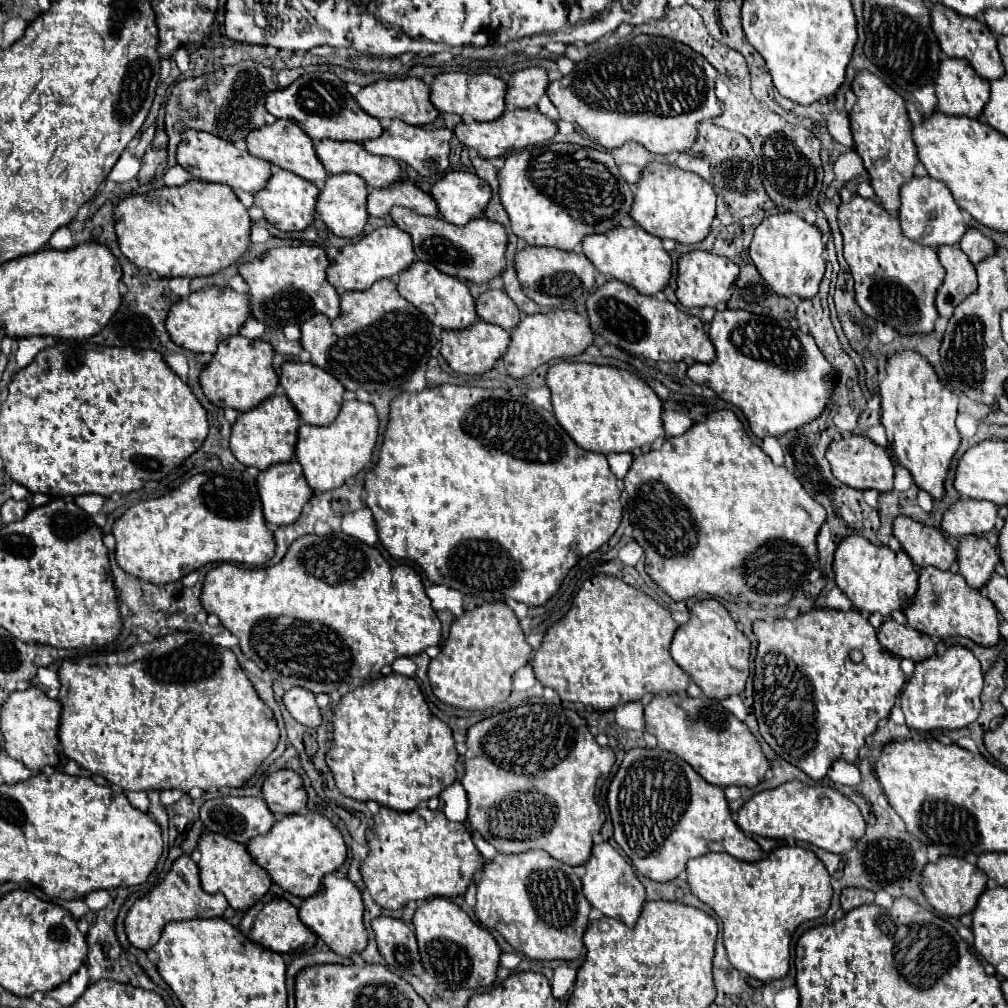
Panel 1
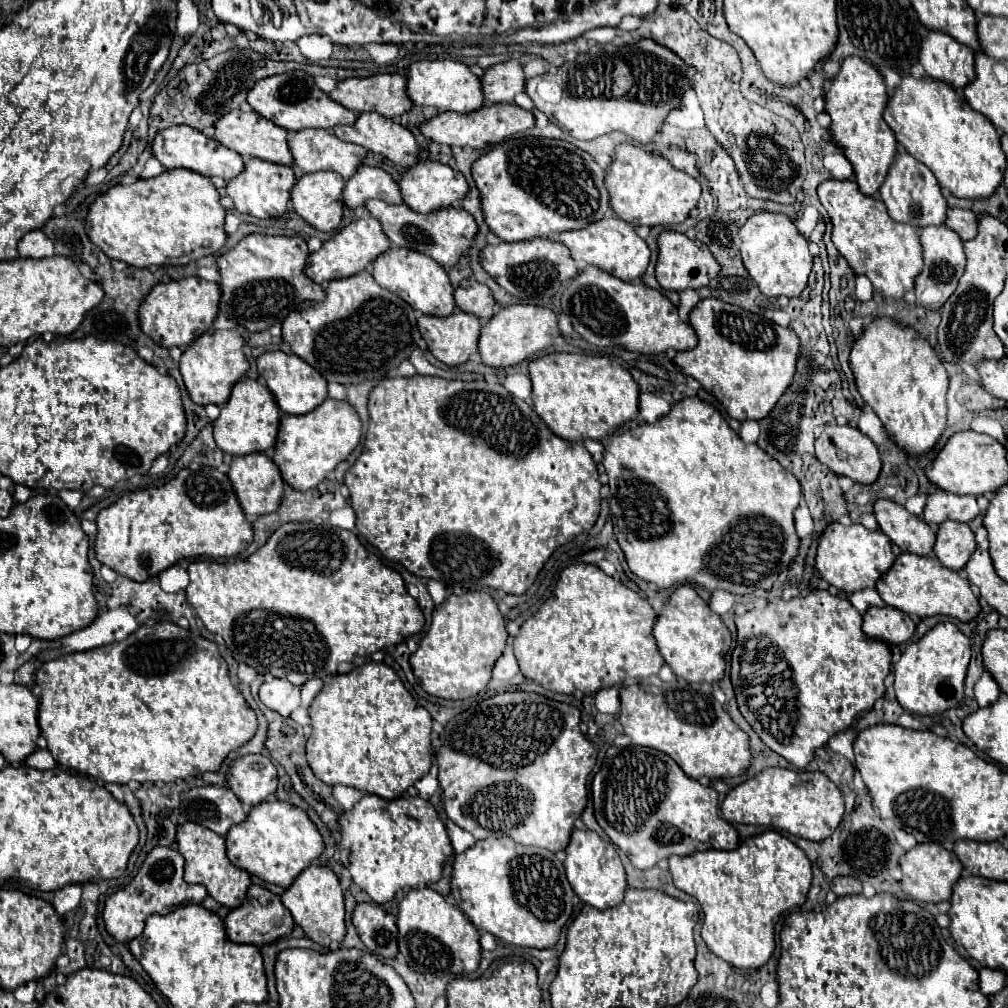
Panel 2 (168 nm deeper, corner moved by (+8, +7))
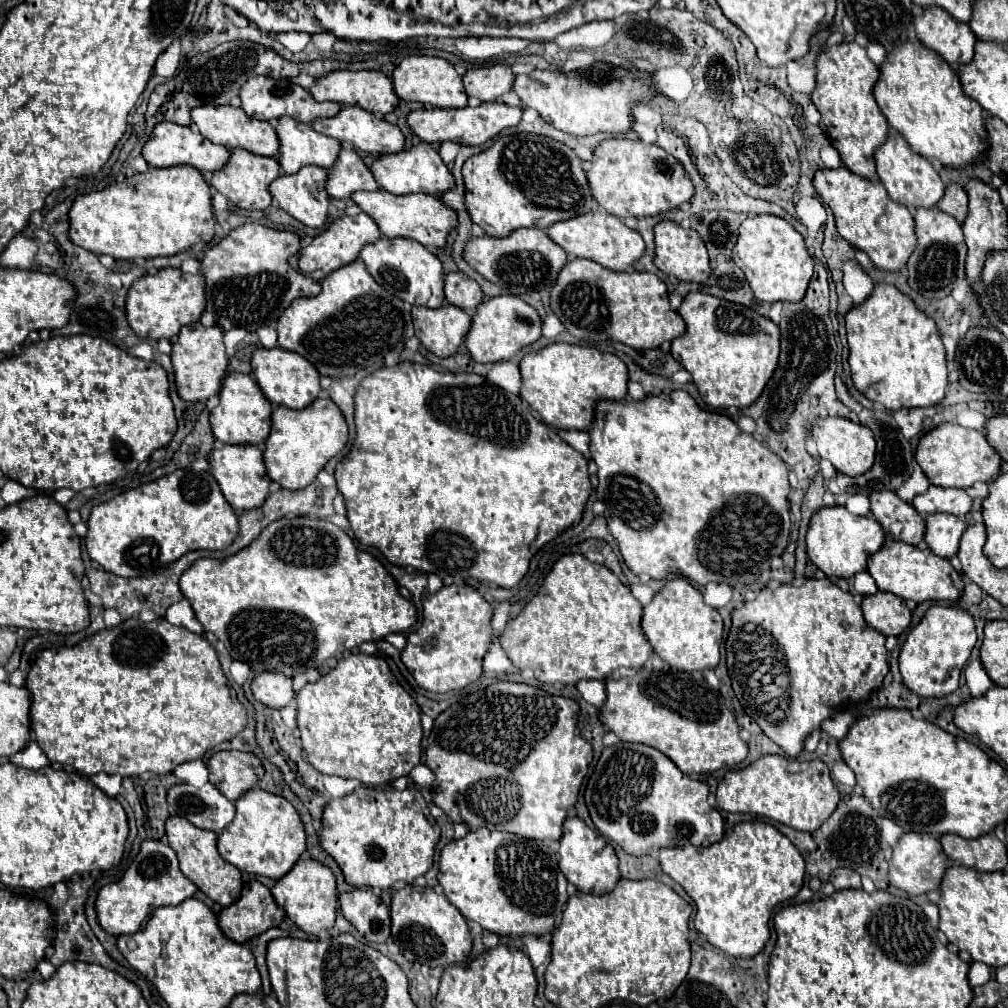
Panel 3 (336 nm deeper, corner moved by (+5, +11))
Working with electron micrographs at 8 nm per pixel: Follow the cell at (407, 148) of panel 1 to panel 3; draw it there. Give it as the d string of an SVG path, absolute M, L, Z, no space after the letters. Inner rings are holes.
M349 106L349 108L343 108L337 116L333 118L319 118L313 122L313 128L319 132L319 134L325 134L325 136L331 136L331 138L337 138L341 142L347 142L347 144L353 144L355 148L363 150L363 152L373 152L373 154L393 154L393 152L401 152L405 150L405 136L403 132L399 130L397 124L391 124L387 120L383 120L381 116L375 116L359 106Z

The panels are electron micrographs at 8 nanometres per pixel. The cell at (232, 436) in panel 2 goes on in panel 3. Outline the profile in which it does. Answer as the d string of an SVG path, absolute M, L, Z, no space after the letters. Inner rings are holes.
M231 372L223 380L219 392L219 406L211 412L211 428L219 442L223 444L263 444L271 432L271 404L263 396L255 378L249 374Z

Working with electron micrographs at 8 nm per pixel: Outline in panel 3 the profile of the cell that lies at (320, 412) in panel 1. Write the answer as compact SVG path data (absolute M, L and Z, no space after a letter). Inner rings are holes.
M279 346L271 348L271 350L257 348L253 352L253 356L251 356L251 366L253 366L253 374L257 378L259 388L263 390L265 398L271 404L301 410L301 408L309 406L321 392L319 372L313 368L313 364L309 364L309 360L305 360L297 352L287 352L287 350L279 348Z

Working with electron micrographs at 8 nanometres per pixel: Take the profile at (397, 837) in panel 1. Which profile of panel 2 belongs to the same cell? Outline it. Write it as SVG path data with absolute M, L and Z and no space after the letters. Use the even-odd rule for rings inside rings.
M364 794L350 812L342 812L338 816L340 824L340 862L350 868L352 880L370 894L376 904L390 902L398 890L402 888L416 888L428 886L442 878L442 864L452 854L452 844L446 834L444 822L438 818L438 812L432 808L430 802L414 796L384 800L374 794Z

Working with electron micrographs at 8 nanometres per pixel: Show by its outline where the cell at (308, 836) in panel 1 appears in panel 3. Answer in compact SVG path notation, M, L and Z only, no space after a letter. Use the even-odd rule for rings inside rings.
M251 788L235 802L237 816L225 832L217 838L217 848L223 860L237 866L241 872L267 876L273 880L283 878L307 850L307 834L299 812L281 796Z

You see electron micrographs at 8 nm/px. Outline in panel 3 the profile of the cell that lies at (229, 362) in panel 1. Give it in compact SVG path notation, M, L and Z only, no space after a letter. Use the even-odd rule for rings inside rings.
M195 324L189 328L181 328L177 342L173 344L171 362L175 368L175 384L181 398L189 402L205 402L211 396L217 396L221 390L221 380L229 366L229 356L223 344L223 328L213 326L205 328L203 324Z

